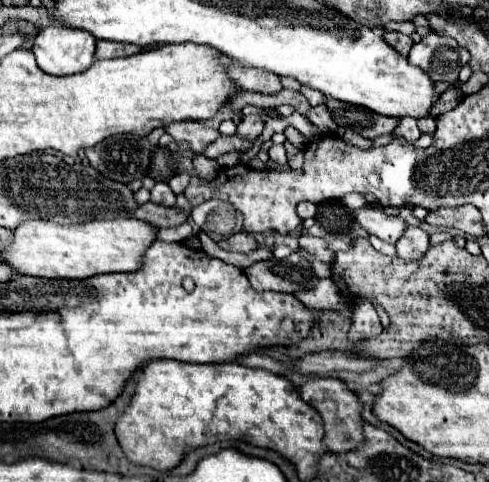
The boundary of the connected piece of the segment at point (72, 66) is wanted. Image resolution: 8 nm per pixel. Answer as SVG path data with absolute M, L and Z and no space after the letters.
M52 22L38 32L32 52L46 74L68 76L94 62L94 48L96 38L90 32Z

